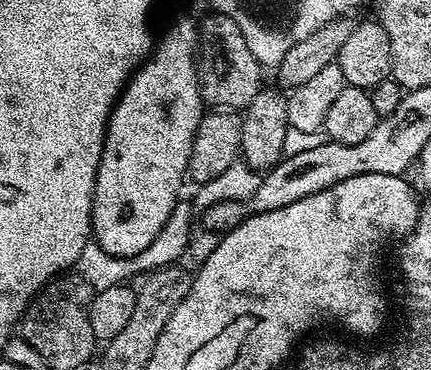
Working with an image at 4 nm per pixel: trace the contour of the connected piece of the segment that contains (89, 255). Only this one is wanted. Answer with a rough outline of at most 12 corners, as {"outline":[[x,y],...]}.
{"outline":[[179,198],[152,241],[132,257],[95,240],[75,270],[95,292],[136,274],[177,264],[187,254],[195,204]]}

